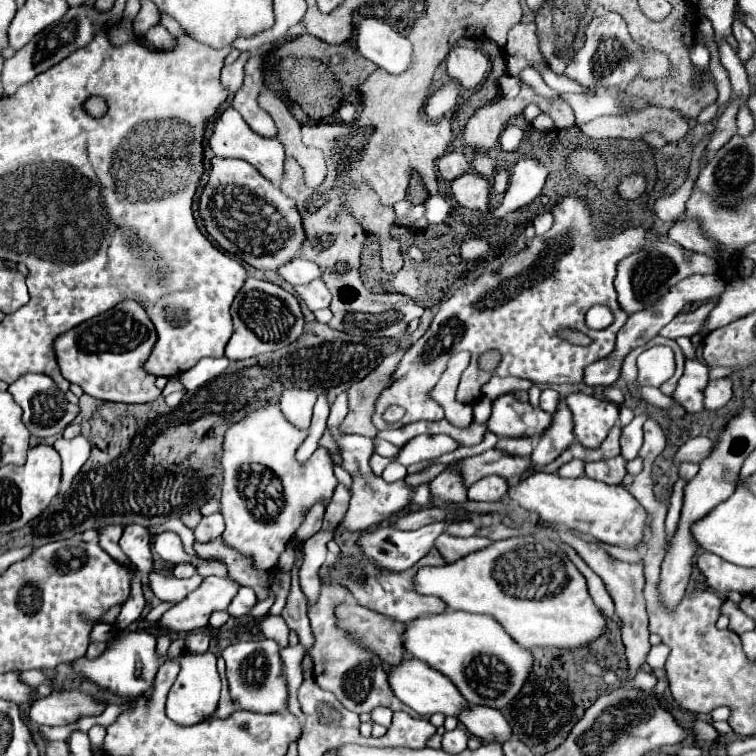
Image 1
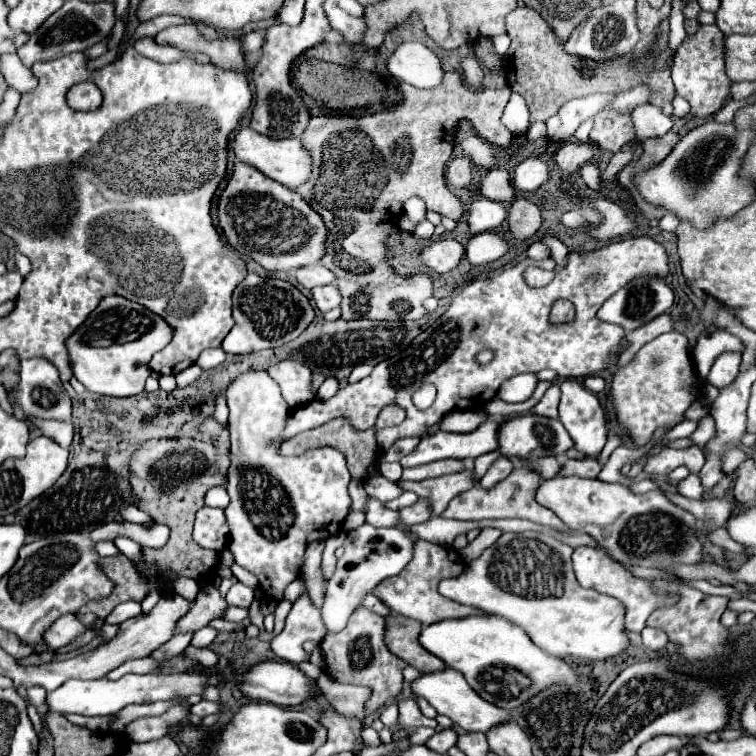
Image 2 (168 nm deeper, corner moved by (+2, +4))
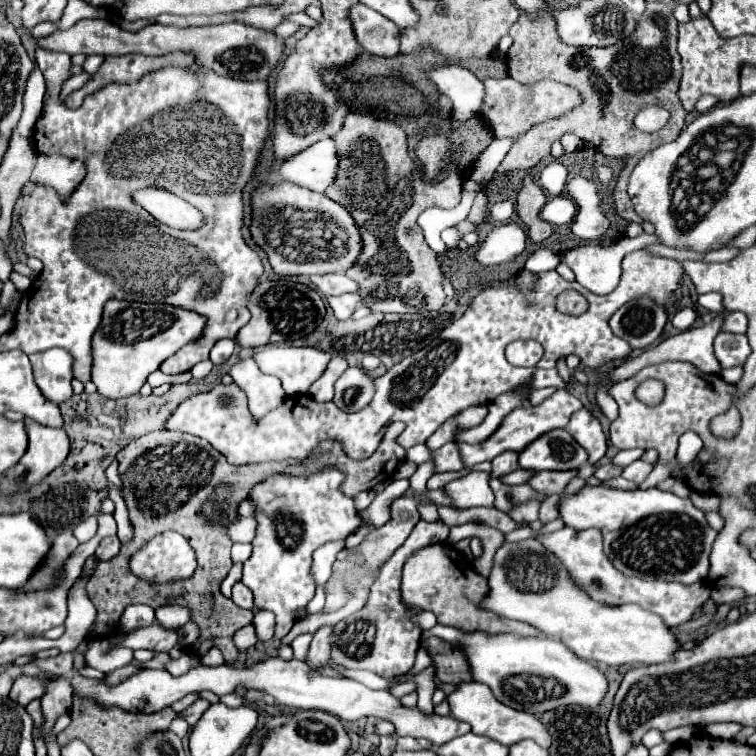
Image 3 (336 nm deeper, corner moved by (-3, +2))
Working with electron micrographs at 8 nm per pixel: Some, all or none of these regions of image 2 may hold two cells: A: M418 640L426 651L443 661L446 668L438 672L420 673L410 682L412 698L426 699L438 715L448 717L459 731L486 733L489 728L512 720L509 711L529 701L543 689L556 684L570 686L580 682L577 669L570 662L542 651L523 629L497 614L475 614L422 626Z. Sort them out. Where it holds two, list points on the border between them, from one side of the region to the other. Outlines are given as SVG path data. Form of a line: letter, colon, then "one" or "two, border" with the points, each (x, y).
A: two, border (446, 666), (456, 668), (466, 682), (482, 698), (508, 711)

